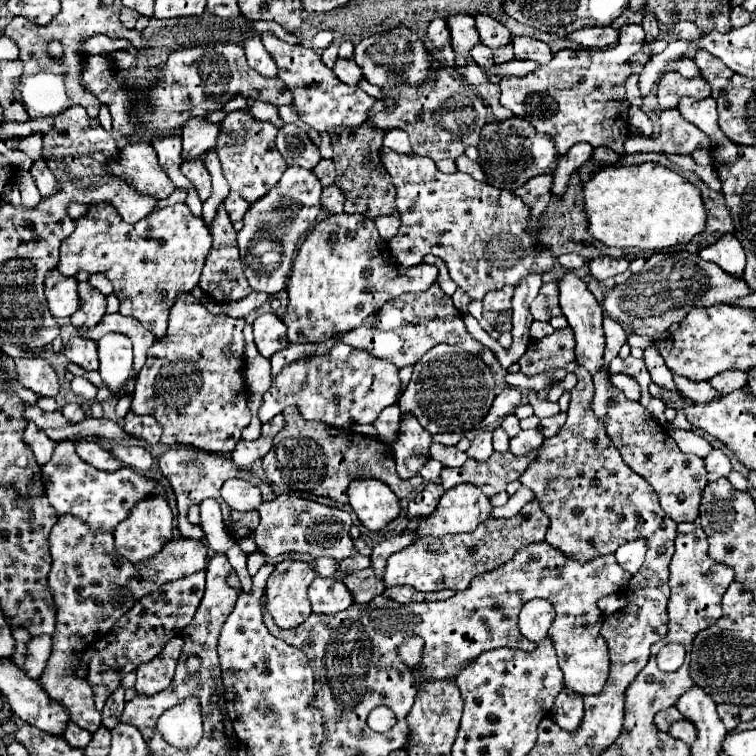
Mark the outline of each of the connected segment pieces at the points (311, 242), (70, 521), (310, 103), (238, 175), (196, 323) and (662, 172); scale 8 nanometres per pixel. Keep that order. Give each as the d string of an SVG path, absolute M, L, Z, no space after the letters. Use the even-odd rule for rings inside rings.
M360 213L330 215L316 223L292 263L292 275L286 287L290 303L284 315L288 341L322 343L334 333L352 331L386 301L402 293L420 293L428 289L436 277L436 265L420 263L404 267L398 261L392 261L386 241L378 235L374 221L368 221L368 217L360 217ZM330 233L338 235L338 245L334 247L328 243Z
M62 515L58 519L50 531L48 545L50 555L54 557L48 585L56 605L56 633L52 635L52 655L40 677L40 685L54 701L60 701L60 705L68 709L70 721L94 733L100 727L100 711L94 709L94 697L88 683L72 673L72 663L78 663L84 649L102 639L102 633L126 615L140 597L154 593L164 583L206 569L208 549L196 539L172 539L156 557L134 565L116 553L112 533L90 531L72 515Z
M264 33L262 43L278 65L278 77L288 85L288 89L292 89L292 105L296 107L298 117L304 123L308 123L316 131L328 131L330 127L352 127L366 121L376 99L356 85L344 85L334 75L334 71L322 63L320 55L314 49L284 43L272 33Z
M232 111L220 123L220 133L216 141L216 153L222 163L222 173L230 185L230 191L240 193L248 203L258 201L262 195L276 185L288 167L284 157L274 145L278 127L270 121L256 119L250 111Z
M190 293L188 295L180 295L176 299L176 305L172 305L170 309L170 321L168 321L168 333L164 337L164 341L154 341L152 347L148 349L148 359L142 367L142 371L136 377L136 389L134 389L134 397L132 397L132 411L138 415L152 415L160 427L164 429L162 433L162 441L164 445L190 445L190 447L198 447L210 453L232 453L232 449L236 447L236 443L240 441L240 433L242 429L250 423L250 409L246 405L246 395L244 395L244 379L240 377L240 367L244 363L244 337L242 337L242 327L244 327L244 319L232 319L228 315L212 315L198 299L194 299Z
M656 163L600 167L582 183L582 197L588 233L608 247L660 251L678 243L688 243L694 235L704 231L706 223L700 189L682 175Z

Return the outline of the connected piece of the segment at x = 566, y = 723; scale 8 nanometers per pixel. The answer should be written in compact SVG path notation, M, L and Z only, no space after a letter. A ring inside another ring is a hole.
M562 689L560 695L556 697L550 717L564 729L572 731L578 729L584 716L583 696L574 693L572 689Z

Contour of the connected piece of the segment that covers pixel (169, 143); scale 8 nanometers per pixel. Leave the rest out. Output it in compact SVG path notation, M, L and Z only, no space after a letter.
M156 137L152 141L152 147L156 149L160 165L166 171L166 175L170 177L170 181L174 183L174 187L186 193L186 205L190 207L190 211L192 213L200 213L202 211L202 203L198 199L196 187L180 173L182 139L180 137Z

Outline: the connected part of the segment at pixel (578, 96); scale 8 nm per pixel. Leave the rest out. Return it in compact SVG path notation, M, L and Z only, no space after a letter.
M624 25L620 41L608 49L562 49L554 59L524 77L502 77L500 103L516 117L524 117L538 131L548 133L560 155L574 143L586 141L592 147L610 147L624 155L624 139L630 135L628 123L618 115L618 97L608 95L610 87L622 87L630 75L628 59L644 45L640 25Z

